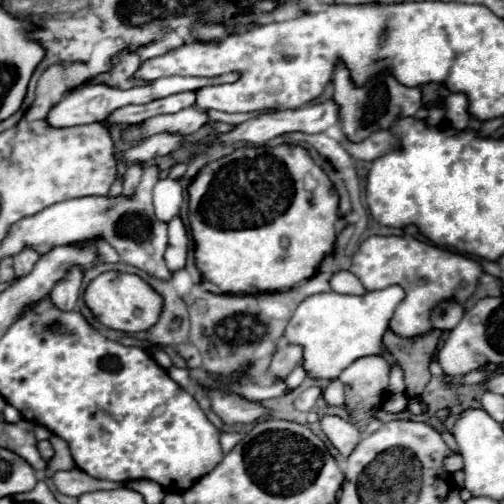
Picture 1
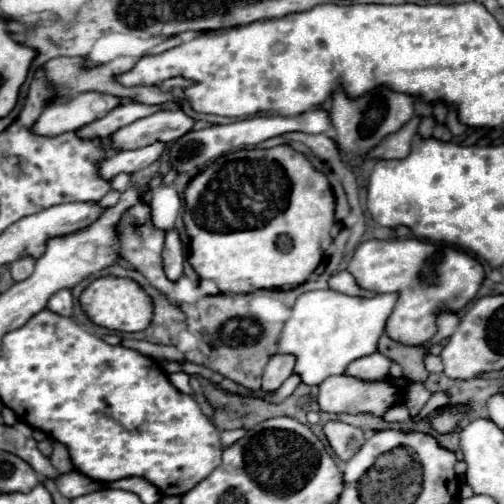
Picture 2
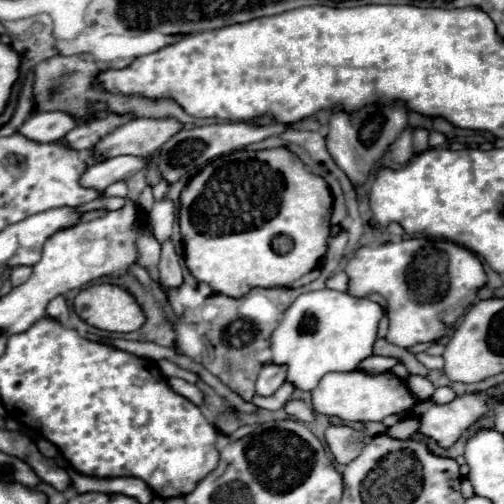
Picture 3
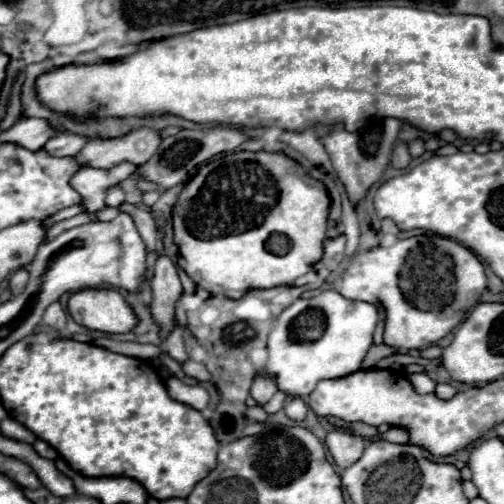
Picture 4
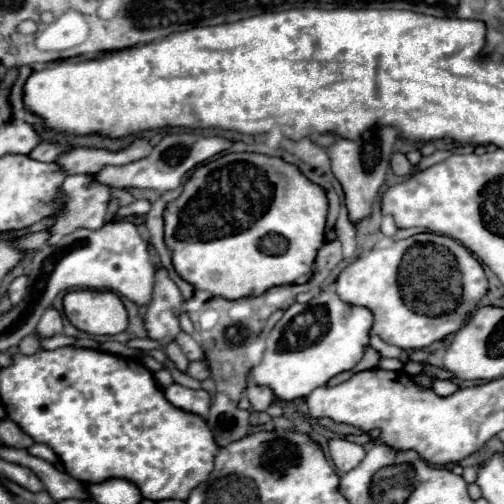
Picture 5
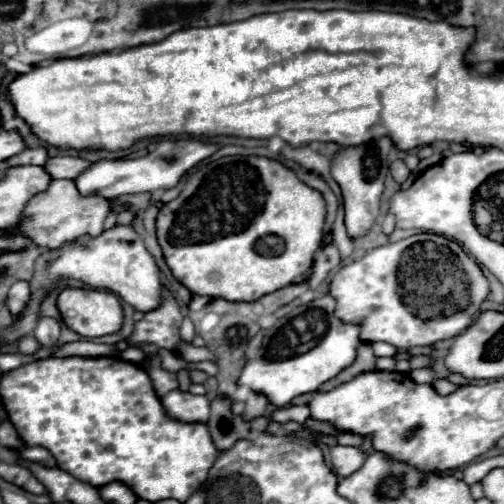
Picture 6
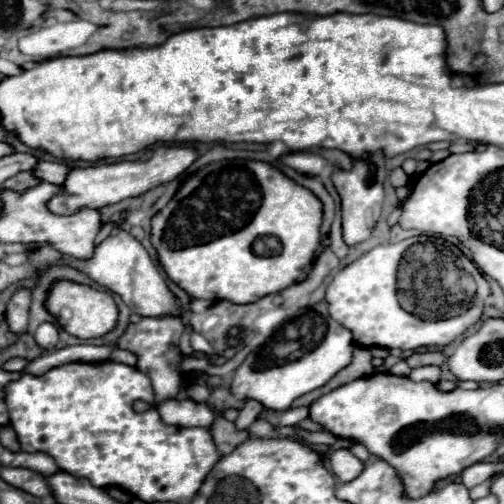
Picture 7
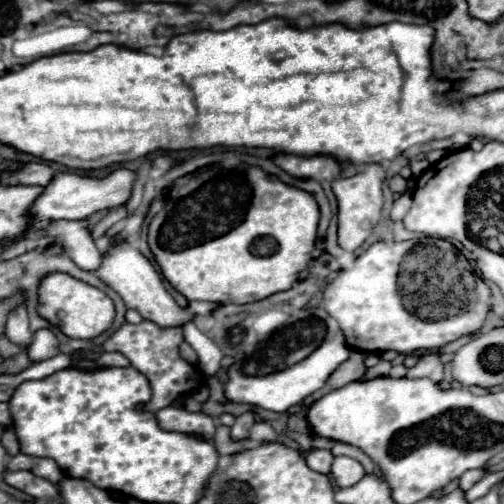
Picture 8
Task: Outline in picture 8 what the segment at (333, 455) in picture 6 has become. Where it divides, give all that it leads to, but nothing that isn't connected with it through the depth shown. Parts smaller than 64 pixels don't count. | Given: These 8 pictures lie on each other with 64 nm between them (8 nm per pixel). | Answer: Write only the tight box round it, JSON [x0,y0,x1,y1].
[332,456,364,488]

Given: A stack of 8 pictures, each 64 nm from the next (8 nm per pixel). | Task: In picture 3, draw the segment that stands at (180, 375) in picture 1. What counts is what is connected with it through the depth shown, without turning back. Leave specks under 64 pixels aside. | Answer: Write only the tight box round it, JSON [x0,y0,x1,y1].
[168,378,204,404]

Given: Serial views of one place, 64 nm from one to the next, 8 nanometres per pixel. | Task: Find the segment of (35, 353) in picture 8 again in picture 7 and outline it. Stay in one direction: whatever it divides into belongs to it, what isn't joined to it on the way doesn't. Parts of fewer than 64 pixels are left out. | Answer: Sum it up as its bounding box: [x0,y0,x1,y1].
[34,322,58,350]

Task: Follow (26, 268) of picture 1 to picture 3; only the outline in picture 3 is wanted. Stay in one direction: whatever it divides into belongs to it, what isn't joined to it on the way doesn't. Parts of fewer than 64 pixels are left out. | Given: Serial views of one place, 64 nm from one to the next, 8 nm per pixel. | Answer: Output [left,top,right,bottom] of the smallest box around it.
[10,266,32,286]

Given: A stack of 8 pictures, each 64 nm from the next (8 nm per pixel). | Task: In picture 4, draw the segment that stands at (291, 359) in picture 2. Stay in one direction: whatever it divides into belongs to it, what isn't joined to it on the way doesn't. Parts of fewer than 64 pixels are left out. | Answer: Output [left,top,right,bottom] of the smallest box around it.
[252,374,278,404]

